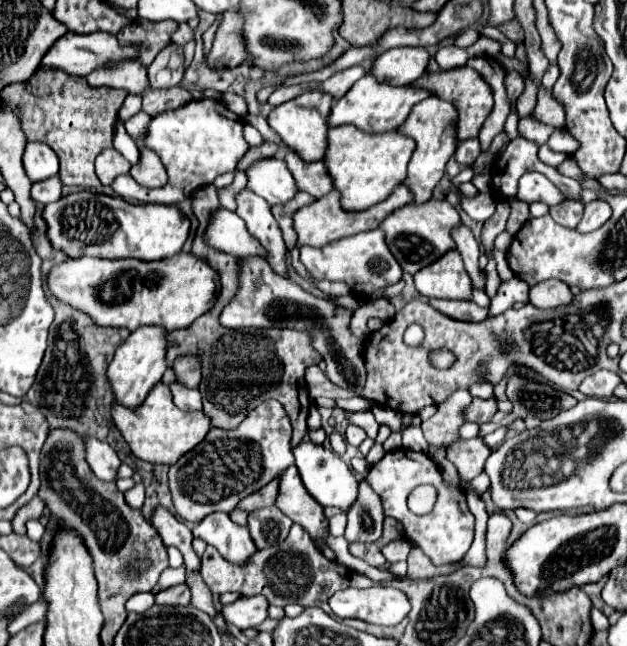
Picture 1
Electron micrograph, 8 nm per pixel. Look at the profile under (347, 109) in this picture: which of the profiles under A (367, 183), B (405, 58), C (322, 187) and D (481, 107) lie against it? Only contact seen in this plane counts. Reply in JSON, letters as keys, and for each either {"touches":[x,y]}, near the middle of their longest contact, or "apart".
{"A":{"touches":[360,129]},"B":{"touches":[385,82]},"C":"apart","D":{"touches":[420,87]}}

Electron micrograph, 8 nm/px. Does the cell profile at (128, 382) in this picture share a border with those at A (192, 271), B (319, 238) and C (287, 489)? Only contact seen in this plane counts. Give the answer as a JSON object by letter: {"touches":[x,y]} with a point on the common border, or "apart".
{"A":{"touches":[150,325]},"B":"apart","C":"apart"}

